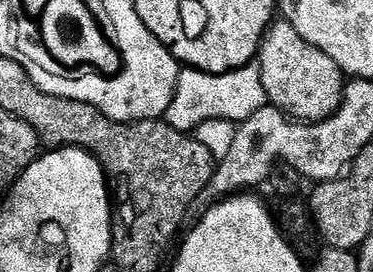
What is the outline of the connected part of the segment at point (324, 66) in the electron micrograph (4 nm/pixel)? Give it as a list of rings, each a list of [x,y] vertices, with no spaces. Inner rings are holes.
[[[279,20],[263,36],[257,63],[260,80],[267,93],[268,103],[274,109],[283,111],[289,118],[305,123],[324,122],[329,115],[335,114],[343,102],[345,75],[321,48],[313,48],[286,20]]]

